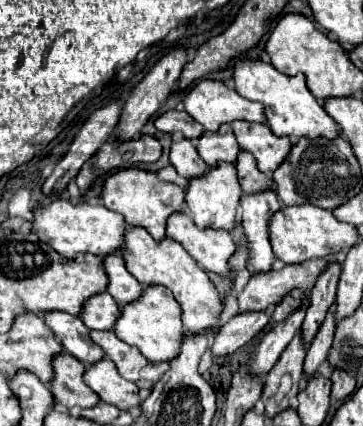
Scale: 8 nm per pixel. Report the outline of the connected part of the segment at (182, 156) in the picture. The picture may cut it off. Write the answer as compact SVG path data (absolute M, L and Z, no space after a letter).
M183 138L179 142L173 142L171 146L171 154L169 154L171 164L175 166L175 170L183 176L183 178L193 178L193 176L201 176L205 174L209 168L207 164L203 164L197 148L193 146L191 140Z

